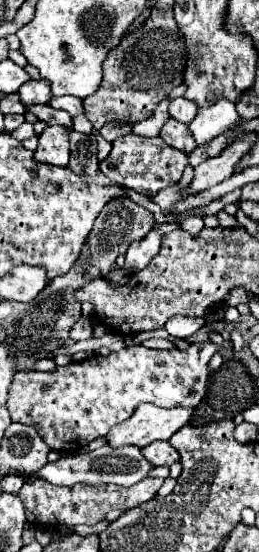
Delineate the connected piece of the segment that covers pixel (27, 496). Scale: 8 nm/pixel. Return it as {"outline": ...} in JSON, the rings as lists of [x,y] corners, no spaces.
{"outline":[[[32,477],[24,483],[24,487],[20,489],[18,497],[22,499],[24,507],[26,507],[26,517],[28,523],[34,527],[60,527],[60,525],[96,525],[98,521],[102,521],[106,517],[108,511],[112,509],[122,509],[128,511],[132,507],[138,507],[146,501],[150,501],[156,491],[160,489],[160,485],[164,483],[164,479],[152,479],[146,477],[144,481],[132,485],[132,487],[118,487],[118,485],[72,485],[72,487],[58,487],[52,485],[44,479]]]}

